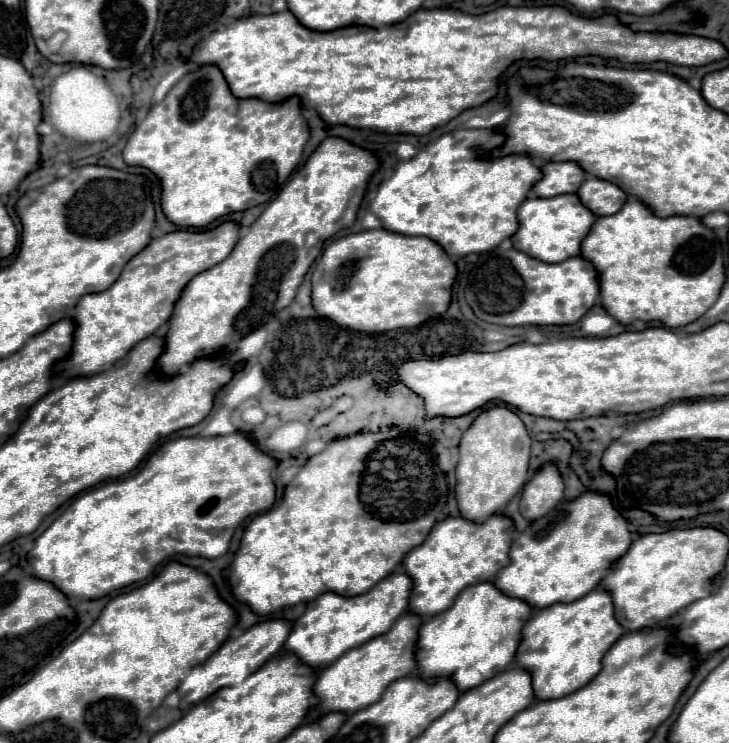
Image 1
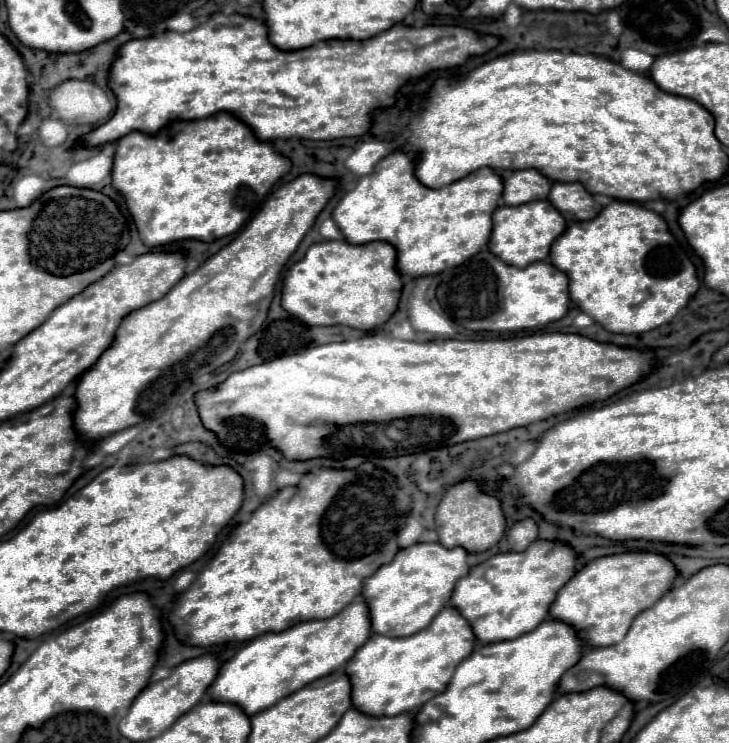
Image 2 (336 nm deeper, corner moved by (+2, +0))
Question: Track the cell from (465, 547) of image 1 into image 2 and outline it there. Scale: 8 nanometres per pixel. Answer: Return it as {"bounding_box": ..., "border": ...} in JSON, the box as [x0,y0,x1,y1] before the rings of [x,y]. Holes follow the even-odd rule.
{"bounding_box":[362,543,468,637],"border":[[[416,543],[400,549],[390,563],[382,565],[362,585],[362,597],[370,609],[368,617],[372,633],[408,637],[418,633],[418,629],[424,629],[446,605],[454,581],[458,581],[462,573],[468,573],[466,557],[468,553],[462,547],[446,549],[440,543]]]}

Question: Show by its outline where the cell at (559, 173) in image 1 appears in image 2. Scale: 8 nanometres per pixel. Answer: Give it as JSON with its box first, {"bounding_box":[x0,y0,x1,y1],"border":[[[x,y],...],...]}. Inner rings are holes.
{"bounding_box":[502,169,552,205],"border":[[[536,169],[514,171],[504,179],[502,199],[506,205],[522,205],[526,201],[542,201],[550,191],[552,181],[542,177]]]}

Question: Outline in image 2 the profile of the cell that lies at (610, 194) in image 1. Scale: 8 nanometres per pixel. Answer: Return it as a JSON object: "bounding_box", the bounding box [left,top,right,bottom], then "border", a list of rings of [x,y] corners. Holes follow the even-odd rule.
{"bounding_box":[548,183,602,221],"border":[[[554,183],[548,201],[562,213],[566,221],[594,219],[602,205],[594,203],[592,195],[580,183]]]}

